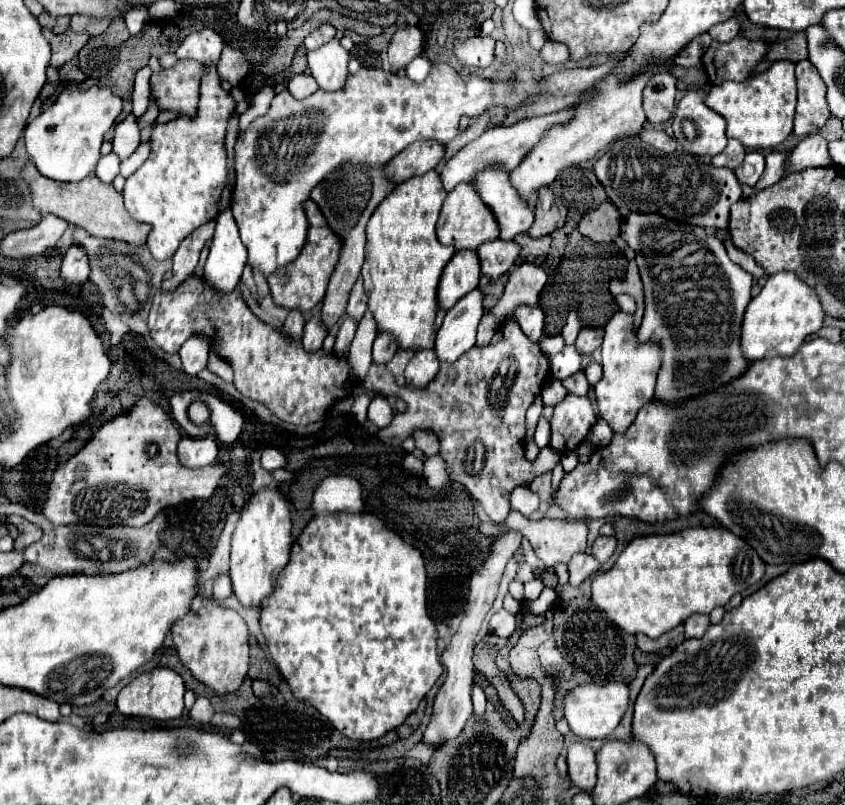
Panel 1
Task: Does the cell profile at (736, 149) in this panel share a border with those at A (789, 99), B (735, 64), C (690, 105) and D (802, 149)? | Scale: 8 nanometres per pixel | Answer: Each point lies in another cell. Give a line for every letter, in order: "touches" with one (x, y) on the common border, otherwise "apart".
A: touches (738, 141)
B: apart
C: touches (722, 150)
D: apart

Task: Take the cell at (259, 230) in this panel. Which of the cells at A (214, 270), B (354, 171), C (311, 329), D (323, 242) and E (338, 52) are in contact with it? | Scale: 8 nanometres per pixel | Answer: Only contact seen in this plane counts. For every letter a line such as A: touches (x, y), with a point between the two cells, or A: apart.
A: touches (239, 234)
B: touches (339, 165)
C: apart
D: touches (304, 240)
E: touches (338, 90)

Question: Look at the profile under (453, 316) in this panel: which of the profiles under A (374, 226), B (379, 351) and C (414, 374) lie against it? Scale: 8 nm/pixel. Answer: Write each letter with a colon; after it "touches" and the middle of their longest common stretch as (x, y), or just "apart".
A: touches (434, 339)
B: apart
C: touches (437, 356)

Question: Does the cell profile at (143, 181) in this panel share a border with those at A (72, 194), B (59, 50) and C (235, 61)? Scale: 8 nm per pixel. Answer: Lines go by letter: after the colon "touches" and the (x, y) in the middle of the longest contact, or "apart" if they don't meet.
A: touches (136, 218)
B: apart
C: touches (218, 61)

